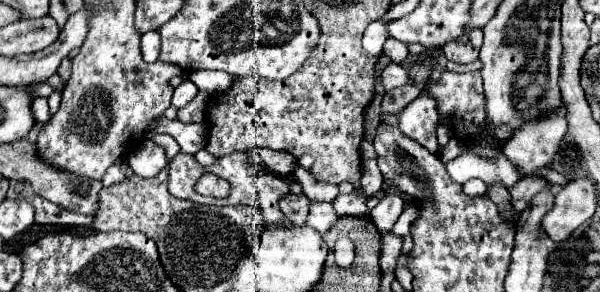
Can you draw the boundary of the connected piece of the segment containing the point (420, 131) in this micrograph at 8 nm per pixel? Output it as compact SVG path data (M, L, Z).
M422 93L408 105L400 117L400 131L426 147L430 153L438 151L438 141L436 141L436 127L438 127L438 109L432 97Z

